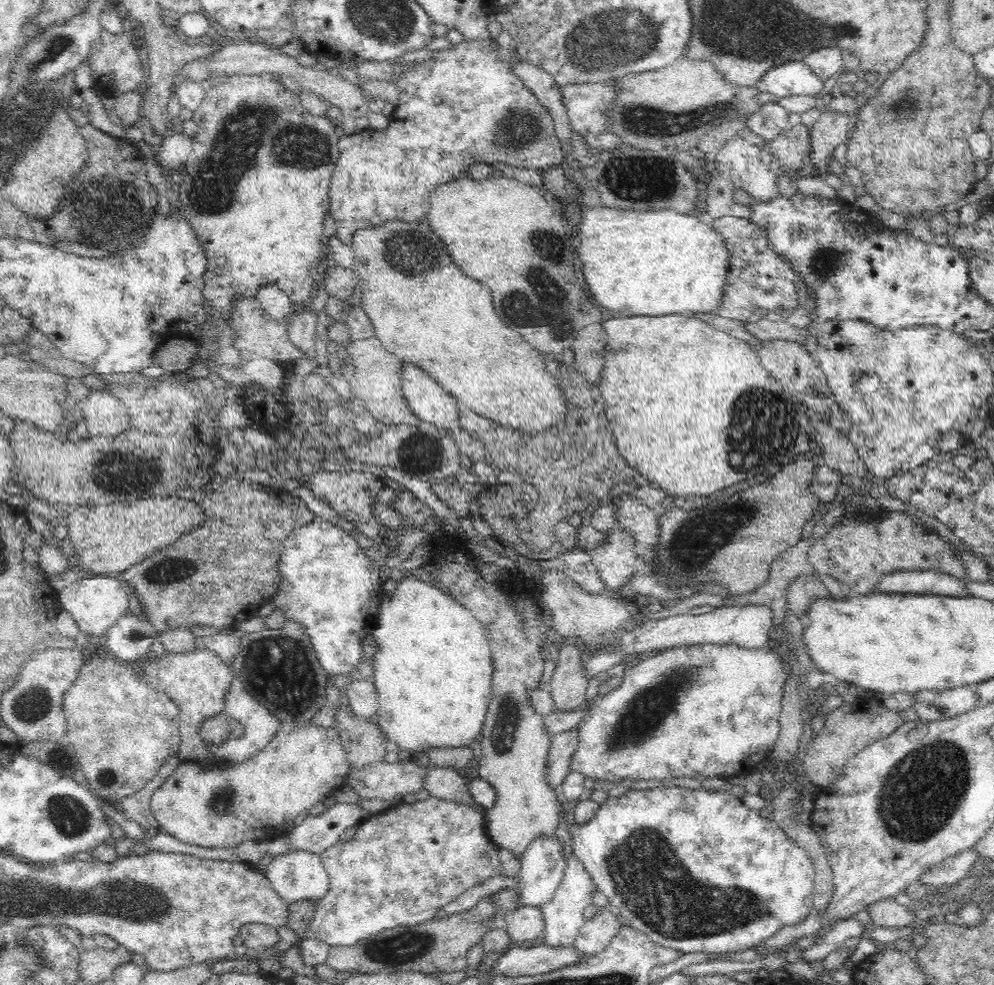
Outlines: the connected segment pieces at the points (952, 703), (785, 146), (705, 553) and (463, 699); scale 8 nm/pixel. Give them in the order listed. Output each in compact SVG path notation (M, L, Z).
M976 686L948 690L921 690L914 695L914 706L920 720L944 720L974 710L978 703Z
M802 123L795 126L790 126L788 129L781 132L774 140L767 141L763 150L773 154L781 162L782 168L798 172L806 158L809 160L809 154L811 151L810 131L808 126L804 126Z
M814 458L798 460L764 484L690 512L680 508L661 510L660 544L654 548L653 574L672 588L719 584L727 588L730 596L748 594L764 586L772 563L800 542L802 526L812 518L820 502L808 489L818 462Z
M401 573L399 574L395 593L391 597L384 594L382 602L380 602L377 626L373 630L372 636L374 636L374 641L376 641L376 652L373 662L373 681L379 695L379 710L375 721L379 725L379 729L383 732L384 738L396 742L404 757L416 758L416 755L422 755L426 748L446 748L446 746L448 748L458 748L458 746L468 746L470 742L480 737L489 702L491 701L492 673L494 669L486 631L472 611L462 606L448 593L444 593L442 589L434 587L430 582L427 582L424 577L419 579L414 575Z

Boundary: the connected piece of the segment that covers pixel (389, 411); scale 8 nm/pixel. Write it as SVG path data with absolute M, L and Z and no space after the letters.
M375 336L367 339L353 340L347 348L349 358L354 364L356 380L358 380L358 396L364 402L365 412L376 418L382 425L408 424L416 427L422 422L410 411L406 398L404 398L400 372L402 360L395 354L385 352Z

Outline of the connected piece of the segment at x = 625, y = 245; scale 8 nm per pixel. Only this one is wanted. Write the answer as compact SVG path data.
M594 206L585 208L580 222L580 248L578 248L578 258L582 262L582 274L588 280L588 290L592 294L592 298L606 308L606 310L622 310L634 316L664 316L664 314L680 314L680 312L704 313L706 316L713 314L714 310L721 305L723 297L723 288L727 279L727 274L730 272L730 253L728 252L724 237L718 234L713 228L710 221L696 218L692 215L685 215L676 212L675 210L616 210L615 208L606 208L602 206Z

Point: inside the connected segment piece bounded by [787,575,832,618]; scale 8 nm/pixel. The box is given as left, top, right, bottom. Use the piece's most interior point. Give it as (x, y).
(803, 589)

